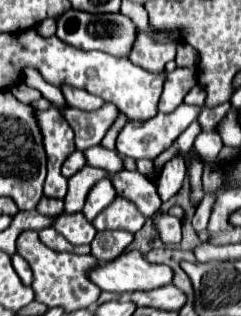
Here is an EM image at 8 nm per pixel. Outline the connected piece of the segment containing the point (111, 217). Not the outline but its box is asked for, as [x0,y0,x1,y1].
[92,197,146,233]

